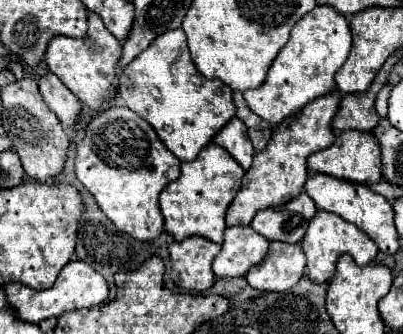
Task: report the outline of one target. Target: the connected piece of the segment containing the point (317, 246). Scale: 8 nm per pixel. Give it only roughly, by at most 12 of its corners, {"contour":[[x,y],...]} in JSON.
{"contour":[[318,210],[302,240],[308,276],[328,282],[336,260],[374,260],[368,234],[332,212]]}

